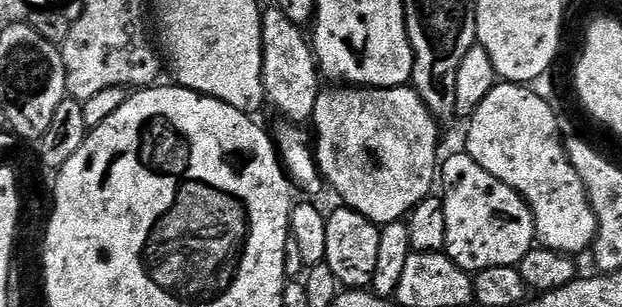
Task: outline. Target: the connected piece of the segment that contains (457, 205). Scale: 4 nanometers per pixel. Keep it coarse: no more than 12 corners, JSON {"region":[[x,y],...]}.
{"region":[[465,151],[440,165],[445,254],[517,266],[534,216]]}

